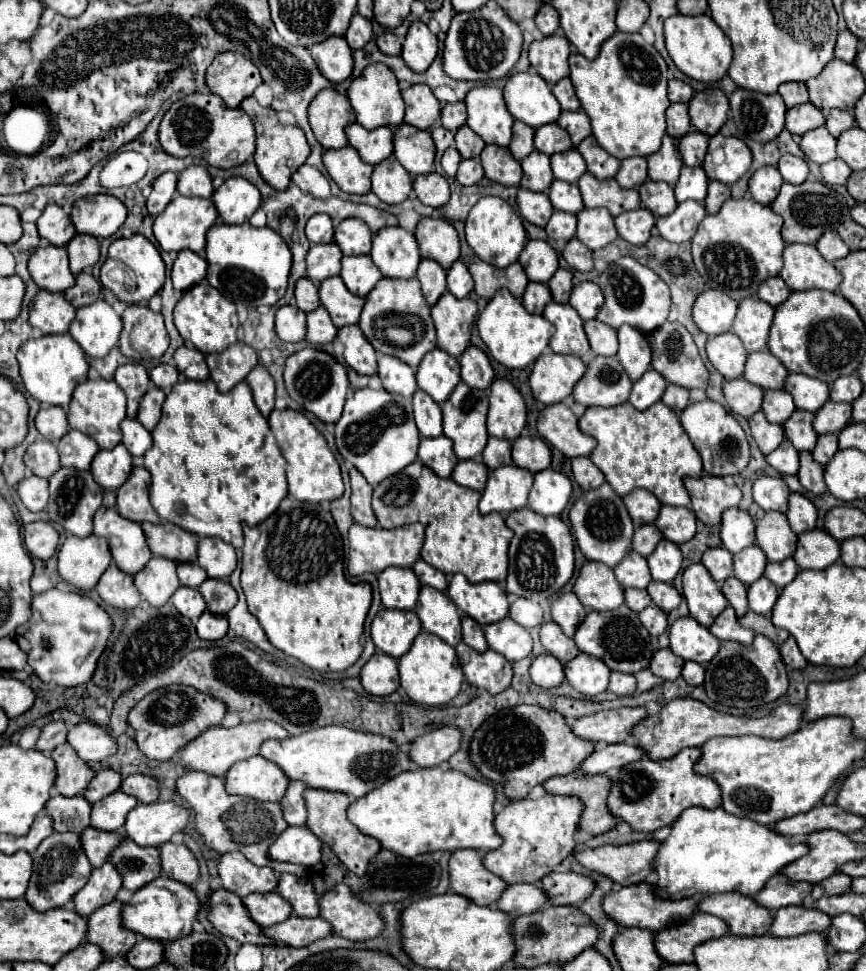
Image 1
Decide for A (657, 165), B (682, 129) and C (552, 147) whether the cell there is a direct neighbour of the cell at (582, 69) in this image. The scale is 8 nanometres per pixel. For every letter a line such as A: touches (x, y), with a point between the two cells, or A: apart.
A: touches (658, 147)
B: touches (665, 117)
C: apart

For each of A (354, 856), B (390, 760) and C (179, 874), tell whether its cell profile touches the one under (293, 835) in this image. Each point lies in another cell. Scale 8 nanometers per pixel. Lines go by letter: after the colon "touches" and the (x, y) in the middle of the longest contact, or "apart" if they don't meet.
A: touches (313, 834)
B: apart
C: apart

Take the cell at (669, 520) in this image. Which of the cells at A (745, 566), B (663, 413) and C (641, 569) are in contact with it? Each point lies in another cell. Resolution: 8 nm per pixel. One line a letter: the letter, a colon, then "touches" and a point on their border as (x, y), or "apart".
A: apart
B: touches (674, 506)
C: apart

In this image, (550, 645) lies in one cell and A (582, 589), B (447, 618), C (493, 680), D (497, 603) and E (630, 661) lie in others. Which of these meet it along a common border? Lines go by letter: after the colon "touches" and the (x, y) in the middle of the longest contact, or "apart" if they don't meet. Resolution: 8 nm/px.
A: apart
B: apart
C: apart
D: apart
E: touches (576, 644)

